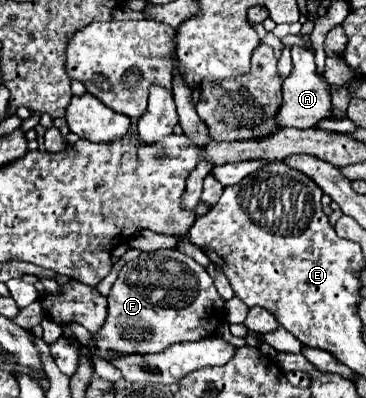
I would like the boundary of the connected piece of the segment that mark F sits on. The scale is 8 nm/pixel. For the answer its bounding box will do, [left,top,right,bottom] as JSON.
[92,250,224,360]

